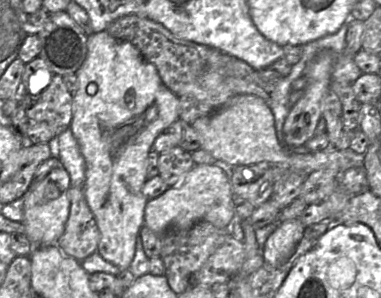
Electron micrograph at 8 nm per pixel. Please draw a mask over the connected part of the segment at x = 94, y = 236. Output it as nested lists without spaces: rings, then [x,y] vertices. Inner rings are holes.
[[[70,187],[69,198],[69,216],[57,246],[64,254],[81,262],[97,251],[100,233],[83,187]]]

